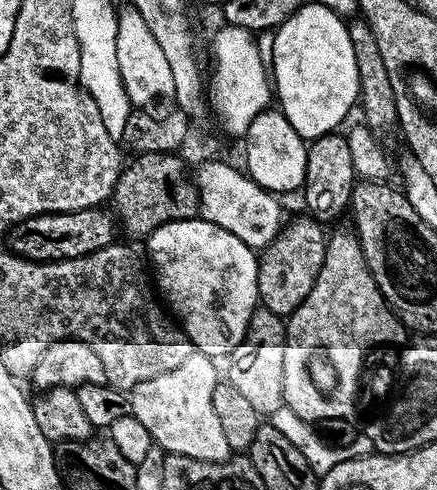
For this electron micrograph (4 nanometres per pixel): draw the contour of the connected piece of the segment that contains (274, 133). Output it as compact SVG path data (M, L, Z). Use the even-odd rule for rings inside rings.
M267 108L253 118L243 139L244 163L247 175L266 191L275 194L298 191L305 185L307 172L307 143L296 134L292 124L276 108Z

